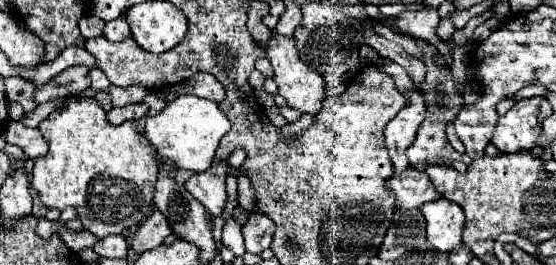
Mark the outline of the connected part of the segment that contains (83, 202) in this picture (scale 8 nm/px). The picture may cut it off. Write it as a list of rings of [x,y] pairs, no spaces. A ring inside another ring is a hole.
[[[68,97],[62,107],[54,109],[54,111],[50,113],[50,117],[40,123],[38,129],[42,131],[42,135],[46,137],[46,141],[48,141],[48,145],[50,145],[48,155],[36,159],[34,171],[32,171],[32,187],[38,191],[40,201],[42,201],[44,207],[48,207],[48,209],[60,209],[60,211],[62,211],[64,207],[74,207],[74,209],[78,209],[78,219],[82,221],[84,229],[90,231],[92,235],[100,237],[100,239],[106,237],[106,235],[120,235],[124,229],[130,229],[130,227],[138,227],[138,225],[152,213],[152,199],[154,199],[154,191],[156,191],[154,185],[156,185],[156,179],[158,179],[160,163],[158,163],[158,153],[156,153],[156,149],[154,149],[150,143],[144,143],[144,137],[138,133],[138,129],[136,129],[134,123],[112,125],[112,123],[106,121],[106,111],[104,111],[94,99],[80,99],[80,101],[76,101],[76,97]]]

